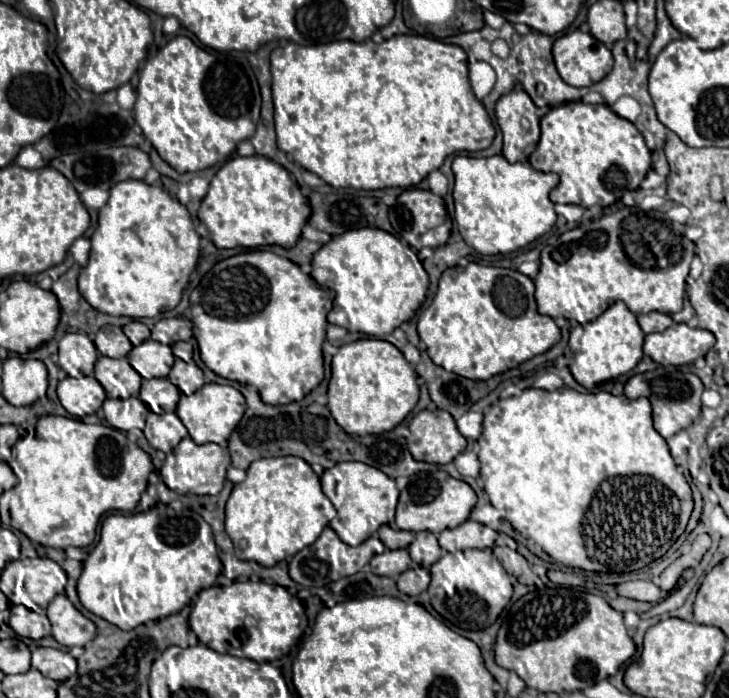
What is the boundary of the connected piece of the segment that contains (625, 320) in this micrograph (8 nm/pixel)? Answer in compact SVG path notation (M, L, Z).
M614 302L602 316L596 320L576 326L570 330L570 372L576 378L578 384L592 390L602 382L608 382L612 378L618 378L642 360L642 344L644 344L644 332L640 330L636 316L626 308L624 302Z

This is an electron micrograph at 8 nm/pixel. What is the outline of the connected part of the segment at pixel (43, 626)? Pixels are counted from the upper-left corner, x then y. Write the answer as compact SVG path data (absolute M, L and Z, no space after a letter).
M12 606L10 608L10 628L16 632L19 637L32 638L40 640L50 634L50 622L44 614L32 612L24 606Z

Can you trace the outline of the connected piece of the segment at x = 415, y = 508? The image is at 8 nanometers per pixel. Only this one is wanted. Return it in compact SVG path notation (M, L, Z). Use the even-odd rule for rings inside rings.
M444 470L414 474L410 478L410 484L400 492L400 500L396 508L396 526L408 532L428 530L438 534L446 528L456 528L462 522L466 522L476 502L478 502L476 492L464 480L452 478Z

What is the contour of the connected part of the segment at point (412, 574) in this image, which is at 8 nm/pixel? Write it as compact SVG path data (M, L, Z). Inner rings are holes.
M411 557L411 565L404 572L404 574L400 574L398 578L400 580L397 581L397 588L403 594L408 594L408 596L416 596L416 594L420 594L424 592L431 581L430 570L426 570L426 568L422 568L420 564L416 564Z

